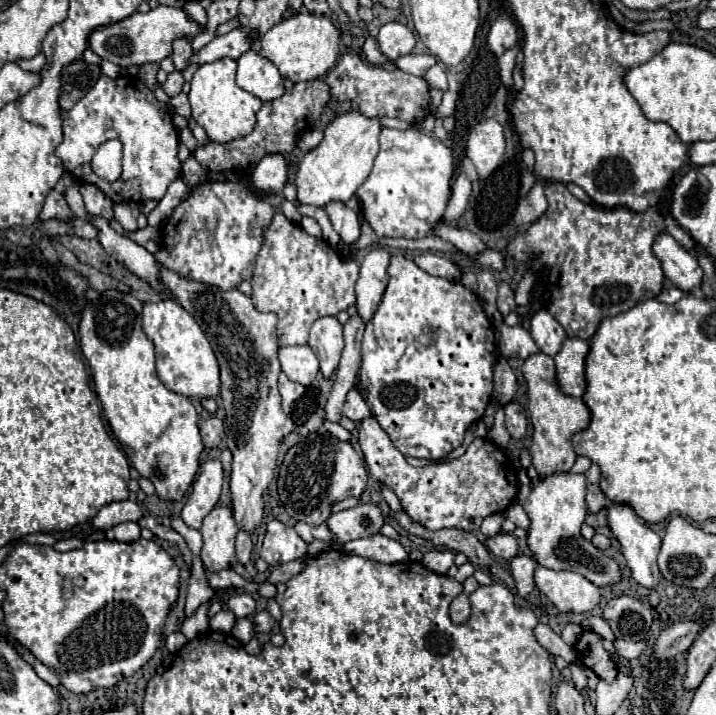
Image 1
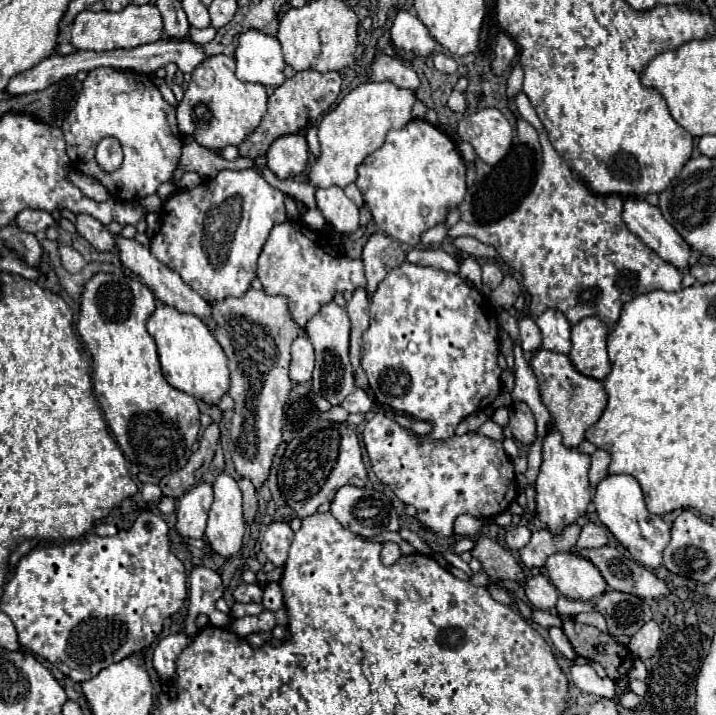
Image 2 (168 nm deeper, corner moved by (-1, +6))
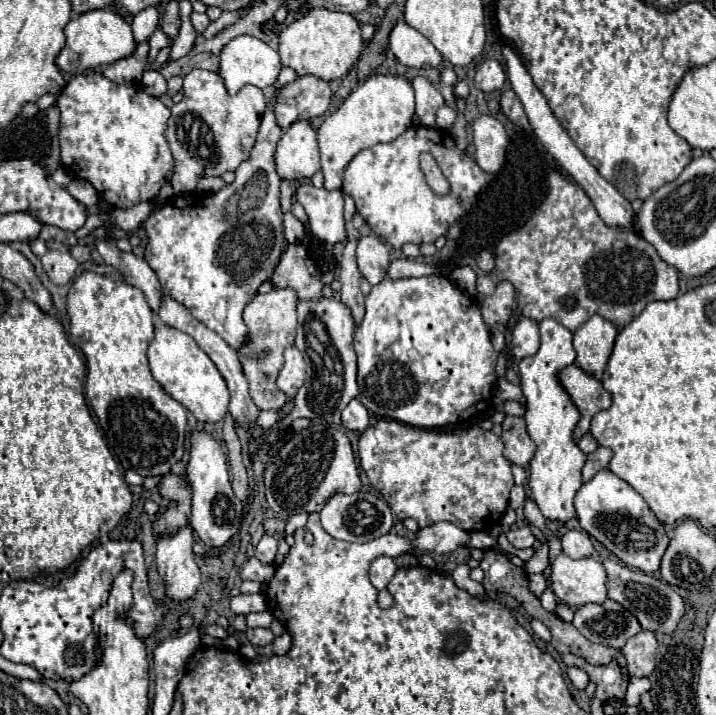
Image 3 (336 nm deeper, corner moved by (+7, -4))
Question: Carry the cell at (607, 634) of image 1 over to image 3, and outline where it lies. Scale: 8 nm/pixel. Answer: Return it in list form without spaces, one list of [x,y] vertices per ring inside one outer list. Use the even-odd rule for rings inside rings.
[[[547,588],[539,600],[541,600],[541,606],[543,606],[547,612],[553,614],[553,612],[557,610],[557,598],[555,598],[555,594],[553,594],[551,588]]]

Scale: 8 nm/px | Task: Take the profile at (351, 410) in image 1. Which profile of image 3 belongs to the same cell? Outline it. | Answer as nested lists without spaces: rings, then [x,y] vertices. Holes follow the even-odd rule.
[[[355,398],[347,404],[345,412],[341,414],[341,424],[347,428],[347,430],[355,430],[355,432],[361,432],[369,426],[369,412],[367,408]]]

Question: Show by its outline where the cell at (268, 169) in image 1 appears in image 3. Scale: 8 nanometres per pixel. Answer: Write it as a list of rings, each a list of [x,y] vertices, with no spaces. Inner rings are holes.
[[[299,120],[283,132],[275,150],[275,166],[281,180],[289,182],[303,182],[321,168],[315,130],[309,120]]]

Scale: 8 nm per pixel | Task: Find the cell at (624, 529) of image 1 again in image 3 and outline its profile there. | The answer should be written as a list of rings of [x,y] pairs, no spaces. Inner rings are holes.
[[[601,470],[597,476],[593,476],[579,488],[575,496],[575,510],[581,528],[593,538],[597,538],[621,562],[645,574],[653,574],[659,570],[659,562],[669,544],[669,538],[649,510],[643,496],[625,480],[617,478],[609,470]]]

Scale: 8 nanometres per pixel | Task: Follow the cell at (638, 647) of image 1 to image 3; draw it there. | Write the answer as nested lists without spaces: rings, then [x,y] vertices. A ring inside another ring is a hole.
[[[641,630],[623,646],[623,656],[629,660],[629,674],[643,678],[655,670],[655,654],[657,654],[657,640],[653,632]]]

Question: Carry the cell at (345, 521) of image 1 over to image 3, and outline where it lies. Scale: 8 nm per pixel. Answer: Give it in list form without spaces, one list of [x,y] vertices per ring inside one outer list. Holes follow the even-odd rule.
[[[357,492],[357,494],[335,494],[327,500],[327,504],[323,506],[321,514],[321,524],[323,528],[337,540],[345,540],[345,542],[369,542],[373,538],[379,538],[383,534],[387,534],[393,528],[393,516],[391,516],[391,508],[387,506],[387,502],[383,502],[383,498],[371,494],[371,492]]]

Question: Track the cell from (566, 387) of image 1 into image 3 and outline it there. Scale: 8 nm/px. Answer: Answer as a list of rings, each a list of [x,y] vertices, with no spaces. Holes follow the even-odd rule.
[[[591,316],[577,332],[573,332],[573,348],[577,352],[575,366],[601,380],[609,354],[613,350],[615,336],[617,328],[609,320]]]

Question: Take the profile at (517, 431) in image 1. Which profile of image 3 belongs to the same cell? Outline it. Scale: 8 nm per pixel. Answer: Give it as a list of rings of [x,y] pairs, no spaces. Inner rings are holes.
[[[505,416],[501,440],[505,444],[503,456],[509,462],[513,462],[517,466],[529,464],[529,460],[533,458],[533,452],[535,452],[535,444],[533,444],[533,440],[529,440],[529,434],[525,428],[525,418]]]

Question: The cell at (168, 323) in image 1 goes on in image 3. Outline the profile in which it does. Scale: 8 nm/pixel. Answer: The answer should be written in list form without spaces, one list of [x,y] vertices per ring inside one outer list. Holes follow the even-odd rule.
[[[171,326],[157,328],[155,338],[147,348],[147,356],[153,378],[161,384],[161,388],[171,398],[183,404],[197,420],[219,422],[227,414],[227,406],[229,406],[227,384],[219,374],[217,366],[213,364],[213,360],[197,346],[197,342],[189,334]]]

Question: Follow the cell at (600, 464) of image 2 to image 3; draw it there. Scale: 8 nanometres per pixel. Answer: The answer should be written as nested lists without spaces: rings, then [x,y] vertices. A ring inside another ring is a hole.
[[[601,446],[593,454],[589,454],[587,462],[583,466],[583,482],[589,482],[597,472],[601,472],[601,468],[607,468],[611,456],[613,456],[613,452],[609,448],[601,448]]]

